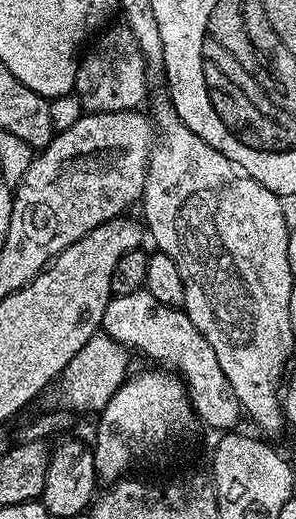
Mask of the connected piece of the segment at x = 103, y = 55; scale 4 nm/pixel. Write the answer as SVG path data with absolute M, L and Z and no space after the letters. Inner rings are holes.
M128 26L120 27L113 28L110 32L102 31L96 37L97 45L80 57L75 78L75 95L86 113L137 110L146 103L150 95L151 73L145 67L139 42L135 42L135 34L131 34Z

